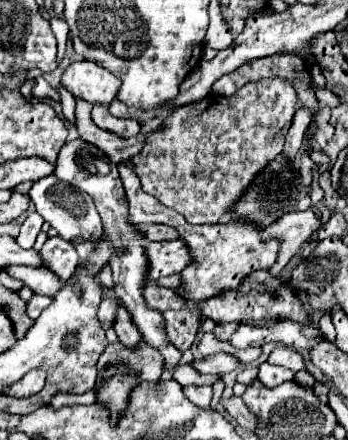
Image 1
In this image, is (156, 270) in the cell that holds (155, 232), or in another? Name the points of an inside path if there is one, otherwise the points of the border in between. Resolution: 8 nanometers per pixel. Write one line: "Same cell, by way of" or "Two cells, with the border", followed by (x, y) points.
Two cells, with the border (145, 238), (148, 238), (150, 241), (155, 242), (175, 241), (177, 238), (179, 238)

